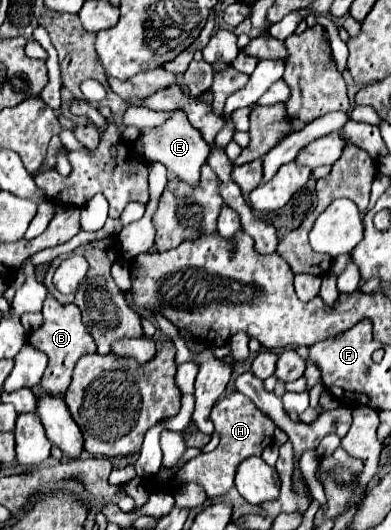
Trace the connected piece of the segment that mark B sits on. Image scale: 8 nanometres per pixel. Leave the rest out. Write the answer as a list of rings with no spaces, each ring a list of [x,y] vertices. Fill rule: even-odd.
[[[48,293],[48,297],[44,299],[44,307],[42,307],[42,315],[44,315],[44,325],[34,331],[30,335],[30,343],[44,351],[48,355],[48,367],[42,375],[42,383],[40,387],[50,393],[50,395],[64,395],[68,385],[70,385],[70,379],[72,379],[72,369],[76,365],[76,361],[82,357],[82,355],[88,355],[88,353],[96,353],[96,345],[94,345],[94,339],[92,335],[86,331],[86,327],[82,325],[82,319],[80,319],[80,309],[74,305],[74,303],[68,303],[68,305],[60,305],[54,295]]]

